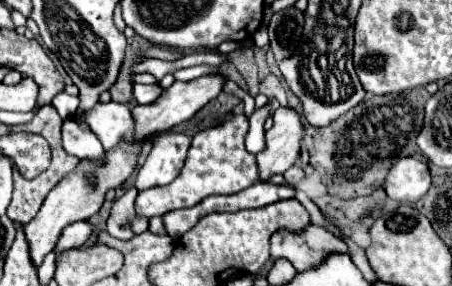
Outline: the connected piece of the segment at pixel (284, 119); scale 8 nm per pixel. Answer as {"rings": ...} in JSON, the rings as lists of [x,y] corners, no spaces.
{"rings":[[[279,107],[273,113],[275,125],[265,133],[265,149],[255,155],[259,179],[269,181],[277,173],[285,173],[299,157],[303,139],[301,115],[289,107]]]}

